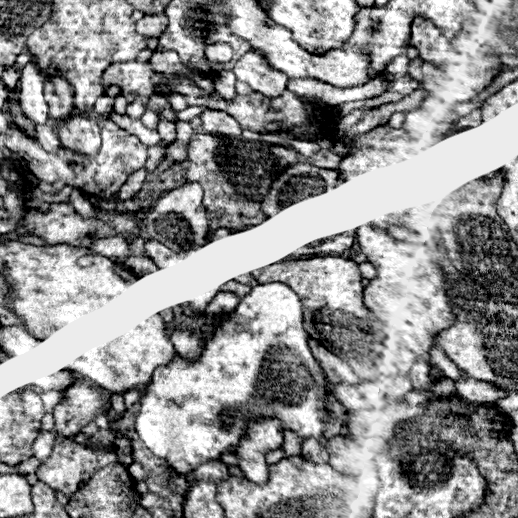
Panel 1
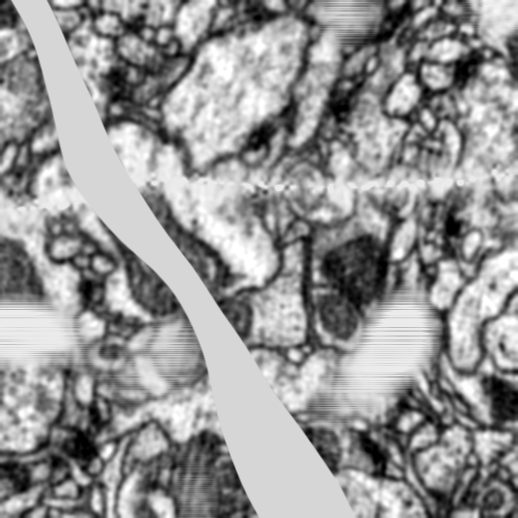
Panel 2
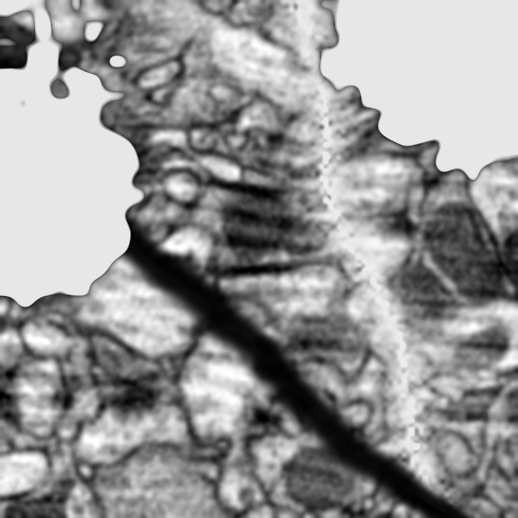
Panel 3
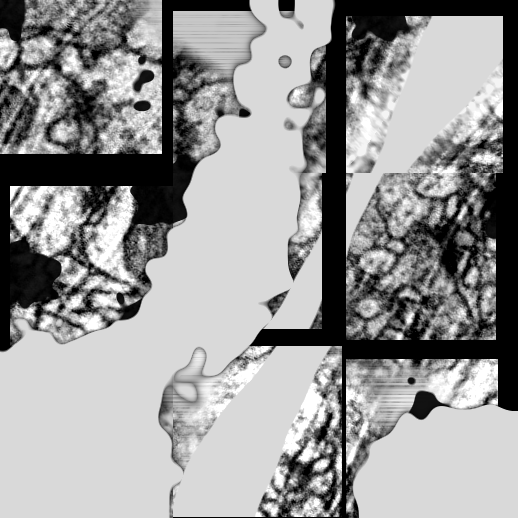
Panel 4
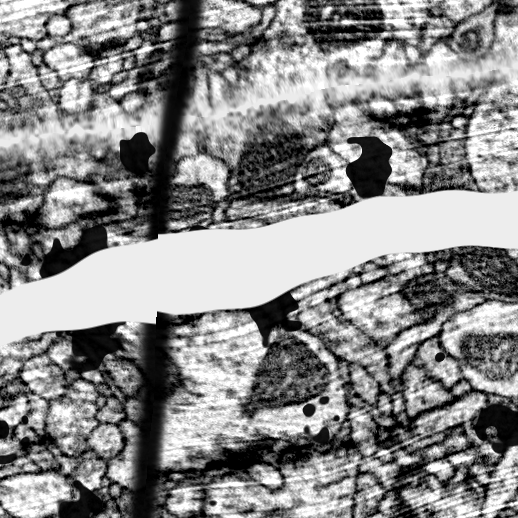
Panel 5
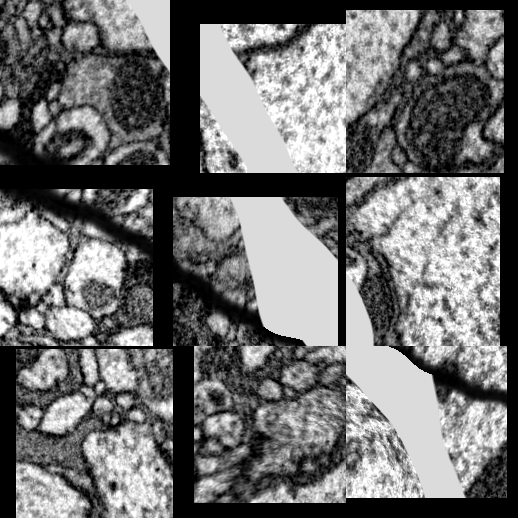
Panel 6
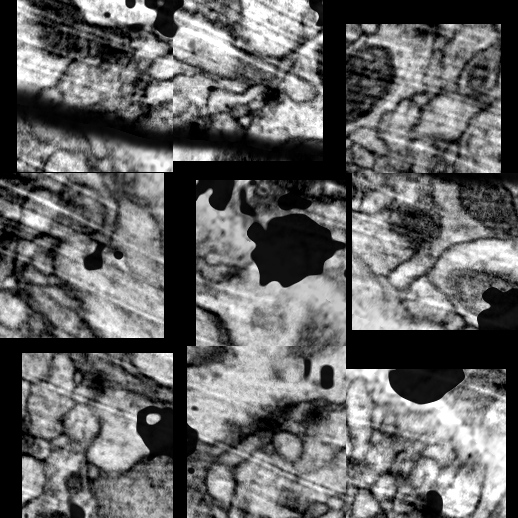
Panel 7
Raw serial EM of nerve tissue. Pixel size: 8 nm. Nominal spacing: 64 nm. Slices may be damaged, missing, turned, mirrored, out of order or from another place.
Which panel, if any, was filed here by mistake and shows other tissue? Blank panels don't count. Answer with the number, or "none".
6

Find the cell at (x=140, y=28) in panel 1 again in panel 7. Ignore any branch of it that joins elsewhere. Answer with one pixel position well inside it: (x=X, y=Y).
(x=168, y=68)

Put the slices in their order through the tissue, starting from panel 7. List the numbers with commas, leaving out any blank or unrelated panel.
7, 5, 4, 3, 2, 1

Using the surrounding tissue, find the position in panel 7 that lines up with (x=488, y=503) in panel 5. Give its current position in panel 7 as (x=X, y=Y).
(x=487, y=489)

